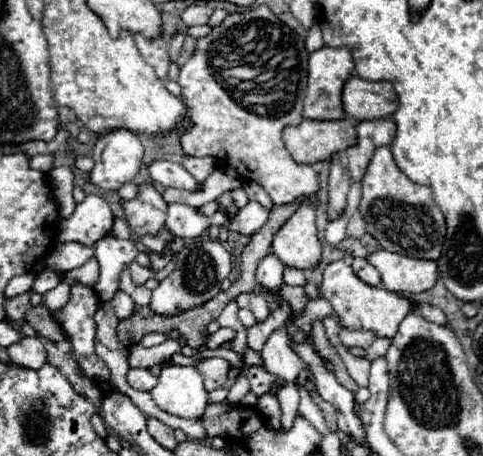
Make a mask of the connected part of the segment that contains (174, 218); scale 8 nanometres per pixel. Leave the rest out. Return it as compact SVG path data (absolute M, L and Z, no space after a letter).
M173 203L169 205L165 227L169 229L171 235L191 239L191 237L199 237L209 227L209 219L201 215L195 207Z

